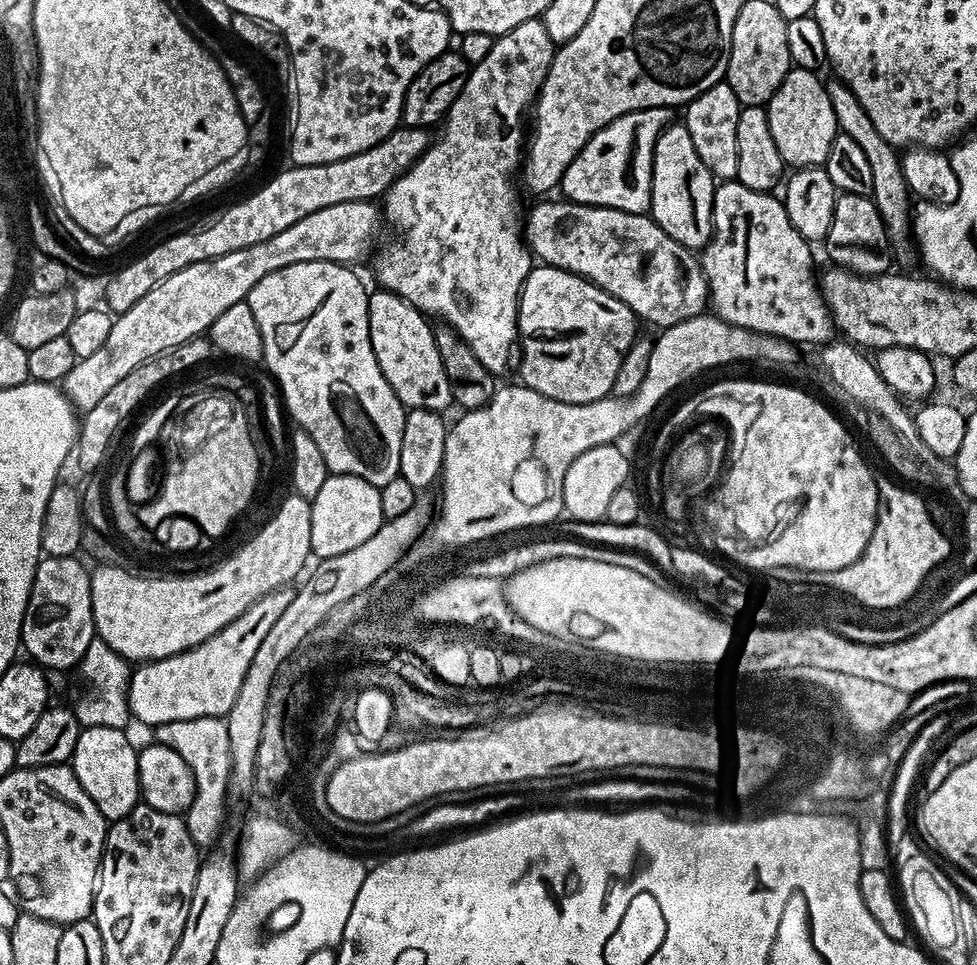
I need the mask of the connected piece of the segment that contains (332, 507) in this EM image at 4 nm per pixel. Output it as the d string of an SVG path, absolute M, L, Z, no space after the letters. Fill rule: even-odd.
M329 474L322 490L318 490L310 503L311 555L320 560L334 558L334 554L346 554L346 550L354 550L354 546L362 546L366 538L374 538L374 534L385 522L380 490L357 476Z

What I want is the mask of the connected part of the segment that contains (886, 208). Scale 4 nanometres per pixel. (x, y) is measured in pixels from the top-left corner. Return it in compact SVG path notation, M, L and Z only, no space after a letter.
M835 78L827 81L826 87L830 94L830 106L834 110L837 129L843 135L854 138L858 146L862 146L862 154L866 154L866 159L870 162L870 171L874 186L872 187L872 199L875 200L878 210L882 214L885 226L888 227L888 235L893 241L909 239L910 217L914 212L914 200L908 191L908 183L904 177L904 165L897 149L882 134L878 134L878 129L874 127L874 122L870 122L870 114L862 110L858 98L841 80Z

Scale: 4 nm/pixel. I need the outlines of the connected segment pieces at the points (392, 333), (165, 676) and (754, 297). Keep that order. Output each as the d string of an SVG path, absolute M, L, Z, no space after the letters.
M376 290L368 297L368 321L374 358L378 358L378 366L386 382L390 382L390 390L398 394L405 409L443 413L444 407L453 403L452 391L442 366L442 354L438 354L433 325L428 325L431 324L429 317L403 296Z
M291 587L275 588L198 646L170 658L141 663L131 673L128 684L131 719L155 726L182 722L186 718L226 717L242 687L243 678L256 653L256 645L262 644L262 638L270 634L274 622L282 618L293 595Z
M737 179L717 183L712 211L712 239L698 256L704 277L708 279L711 311L734 326L791 340L797 346L829 343L838 329L820 291L818 268L816 272L812 265L812 248L809 240L794 230L794 222L790 222L790 214L786 214L786 206L779 195L755 192L750 190L750 186L742 186Z

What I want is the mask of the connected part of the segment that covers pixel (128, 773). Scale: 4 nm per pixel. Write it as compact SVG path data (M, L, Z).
M110 726L81 727L78 734L78 746L74 746L74 754L70 761L70 767L74 770L78 782L82 782L82 790L86 790L90 798L94 798L94 806L98 806L104 819L109 822L132 815L137 804L141 803L138 758L136 757L138 748L137 745L132 745L132 740L127 734L128 732L123 728L111 729Z

